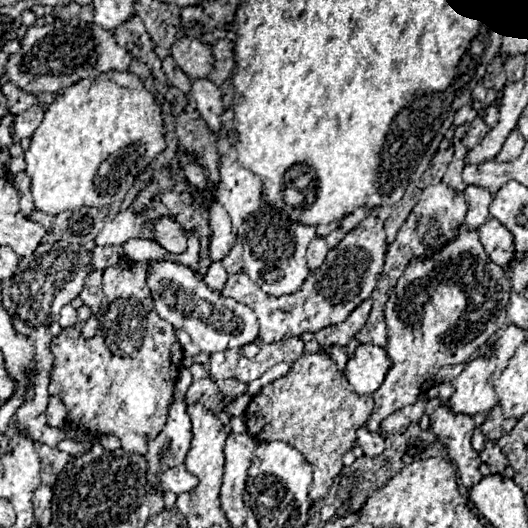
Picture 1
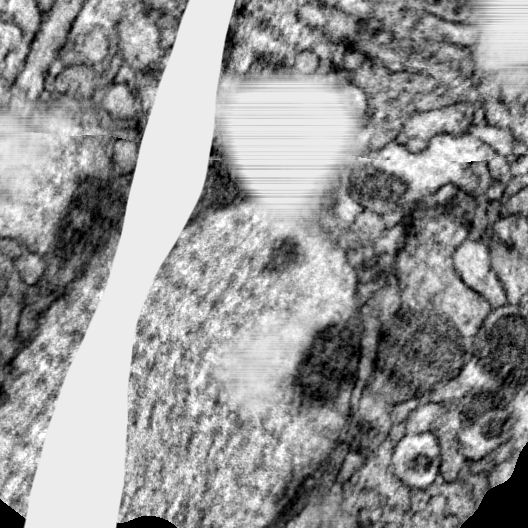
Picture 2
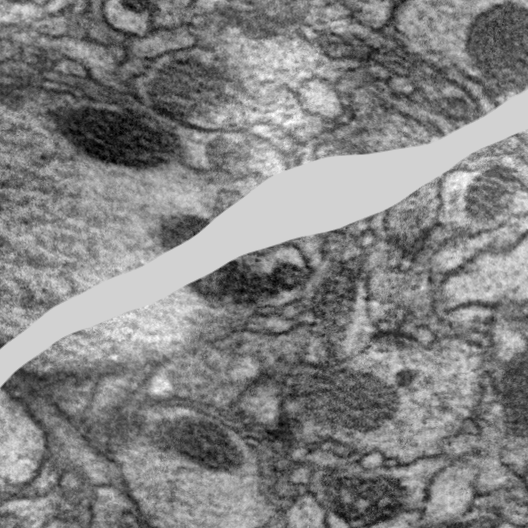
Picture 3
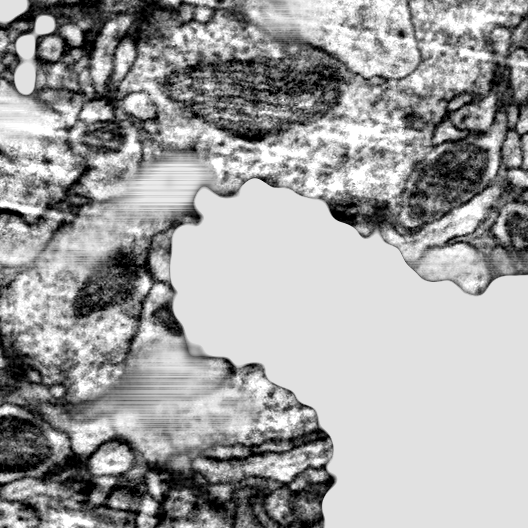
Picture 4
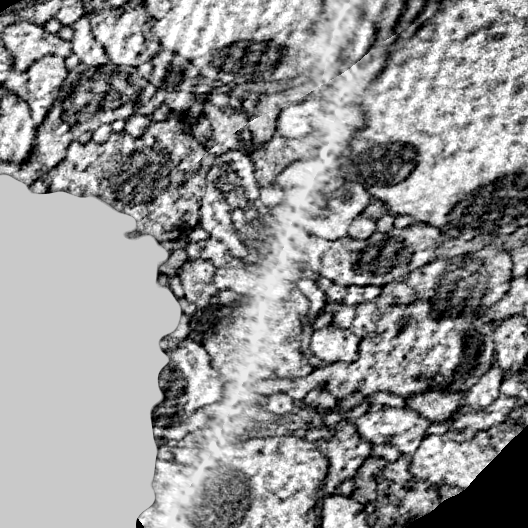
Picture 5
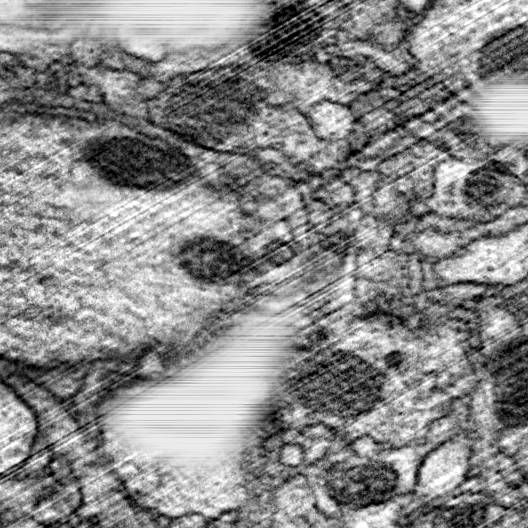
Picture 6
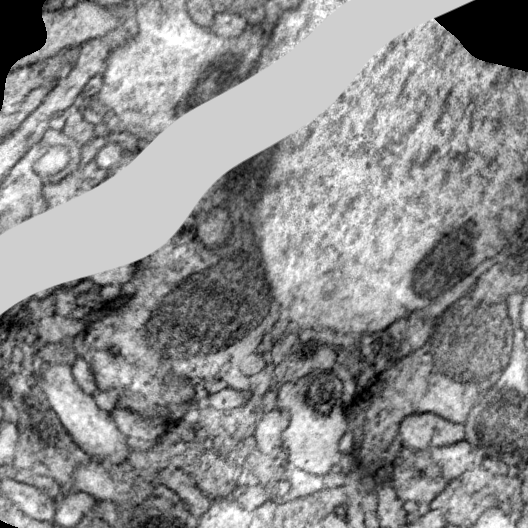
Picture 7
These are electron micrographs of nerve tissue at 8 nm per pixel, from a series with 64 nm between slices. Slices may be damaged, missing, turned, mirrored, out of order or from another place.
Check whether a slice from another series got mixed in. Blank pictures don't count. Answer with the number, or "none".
4

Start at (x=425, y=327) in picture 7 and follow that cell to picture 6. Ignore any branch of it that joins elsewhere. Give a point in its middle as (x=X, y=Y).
(x=276, y=163)

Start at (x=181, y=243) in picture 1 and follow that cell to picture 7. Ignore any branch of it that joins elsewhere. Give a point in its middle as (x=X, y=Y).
(x=216, y=227)

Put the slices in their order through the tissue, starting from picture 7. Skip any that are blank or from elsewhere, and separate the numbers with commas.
7, 2, 6, 3, 5, 1

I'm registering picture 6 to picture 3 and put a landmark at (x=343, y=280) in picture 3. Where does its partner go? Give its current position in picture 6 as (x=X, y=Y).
(x=331, y=256)

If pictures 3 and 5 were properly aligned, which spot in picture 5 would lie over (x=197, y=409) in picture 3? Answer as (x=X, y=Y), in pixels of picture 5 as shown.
(x=284, y=82)

